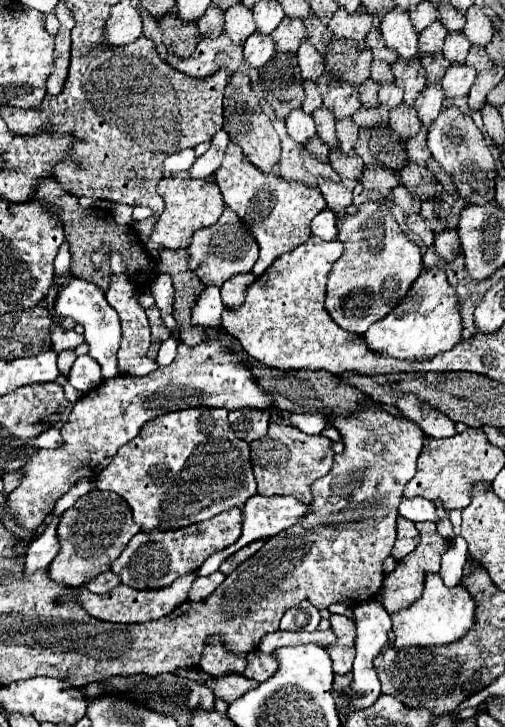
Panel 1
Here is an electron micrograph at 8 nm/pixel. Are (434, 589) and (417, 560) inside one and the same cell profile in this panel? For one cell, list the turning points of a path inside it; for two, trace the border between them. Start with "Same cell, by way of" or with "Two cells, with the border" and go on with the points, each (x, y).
Two cells, with the border (391, 616), (406, 610), (412, 603), (415, 603), (422, 597), (425, 580), (429, 574), (439, 574)

